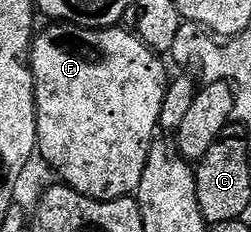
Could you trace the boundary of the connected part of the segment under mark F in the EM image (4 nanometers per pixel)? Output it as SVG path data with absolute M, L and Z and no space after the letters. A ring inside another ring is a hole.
M59 21L56 27L47 27L43 32L34 36L31 44L31 72L35 78L35 120L37 121L37 151L43 159L60 175L62 182L74 191L80 191L91 199L122 199L138 192L141 173L145 173L147 158L151 152L152 143L156 142L155 131L160 130L159 118L165 105L165 95L169 82L167 67L162 63L160 56L152 51L134 30L126 31L123 25L114 27L92 27L80 25L75 21Z

